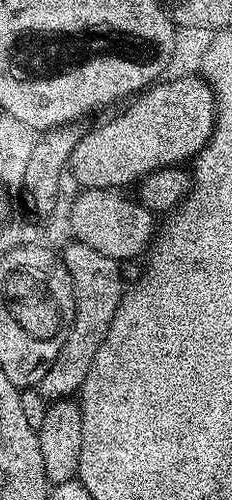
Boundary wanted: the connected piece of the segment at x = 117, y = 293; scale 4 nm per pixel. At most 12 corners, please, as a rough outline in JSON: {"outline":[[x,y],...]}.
{"outline":[[70,242],[60,259],[74,321],[36,386],[81,389],[124,295],[119,261]]}

